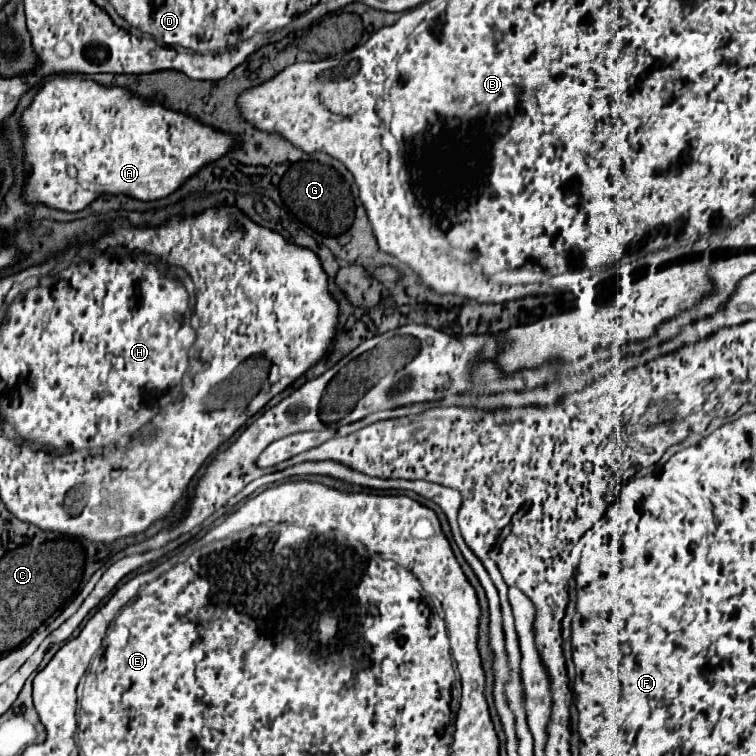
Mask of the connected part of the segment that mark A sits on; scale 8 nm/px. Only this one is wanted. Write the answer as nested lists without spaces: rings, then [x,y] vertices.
[[[59,76],[57,80],[45,82],[33,104],[25,110],[21,124],[25,132],[25,158],[31,164],[31,178],[23,190],[25,198],[69,212],[83,210],[105,192],[129,194],[137,200],[165,198],[203,168],[203,164],[217,160],[233,148],[229,134],[195,124],[189,116],[179,116],[163,108],[163,104],[143,104],[143,100],[135,100],[135,96],[123,88],[105,88],[92,79],[80,77]]]

